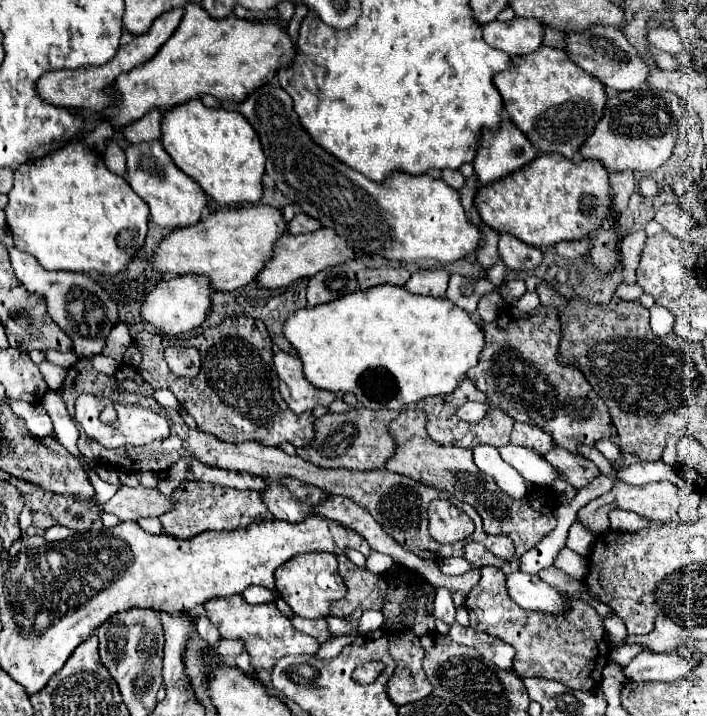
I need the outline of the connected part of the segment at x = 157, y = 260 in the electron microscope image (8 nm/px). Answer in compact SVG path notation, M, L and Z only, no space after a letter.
M254 204L210 212L198 224L168 234L154 250L154 268L168 274L206 274L218 292L236 290L258 278L274 256L274 244L284 236L288 224L282 210Z

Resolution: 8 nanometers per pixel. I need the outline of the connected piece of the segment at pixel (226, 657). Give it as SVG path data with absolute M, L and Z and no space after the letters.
M220 640L216 652L220 654L222 662L234 664L236 656L240 656L242 652L246 652L246 648L244 648L244 642L242 640Z

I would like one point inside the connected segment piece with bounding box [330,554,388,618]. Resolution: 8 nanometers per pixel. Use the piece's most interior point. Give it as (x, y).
(366, 590)

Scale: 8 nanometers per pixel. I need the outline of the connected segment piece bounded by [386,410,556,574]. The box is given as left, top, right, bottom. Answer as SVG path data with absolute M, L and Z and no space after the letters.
M406 410L400 412L396 420L388 424L388 434L392 436L396 444L396 452L388 458L386 470L398 472L404 476L410 476L419 482L426 482L432 488L438 488L442 492L448 492L456 496L462 502L468 502L478 510L484 522L484 532L486 534L498 534L498 536L508 536L514 542L514 560L512 562L498 562L500 570L504 574L510 574L518 570L516 560L528 552L530 548L538 546L542 538L546 538L556 527L556 519L552 516L556 508L556 496L546 490L542 498L534 496L524 496L522 500L512 500L506 494L502 494L492 478L486 478L484 472L478 470L478 466L472 460L472 450L470 448L458 448L458 446L442 446L434 442L428 432L426 432L426 414L422 410Z

